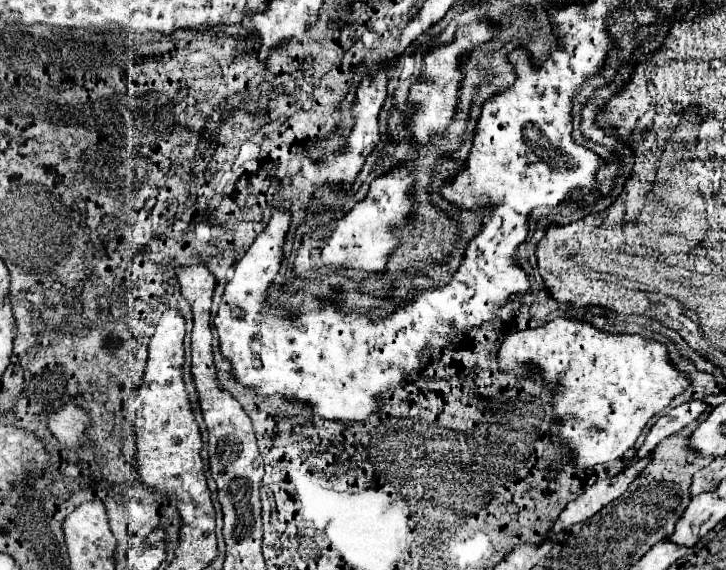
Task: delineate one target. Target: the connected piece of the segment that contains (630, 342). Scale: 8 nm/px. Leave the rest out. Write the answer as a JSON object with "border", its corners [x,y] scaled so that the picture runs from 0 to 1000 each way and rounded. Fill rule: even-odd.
{"border":[[[777,553],[744,574],[702,584],[686,616],[686,630],[691,651],[702,651],[708,644],[716,644],[719,637],[741,640],[749,651],[747,661],[758,675],[766,675],[760,711],[766,718],[766,739],[771,739],[774,746],[763,749],[760,767],[769,788],[785,784],[791,791],[791,812],[796,819],[818,819],[824,812],[854,805],[876,777],[890,742],[901,728],[915,721],[931,693],[939,693],[950,679],[950,665],[934,644],[928,644],[915,602],[904,595],[887,595],[884,588],[846,588],[815,570],[813,563],[785,560]]]}

